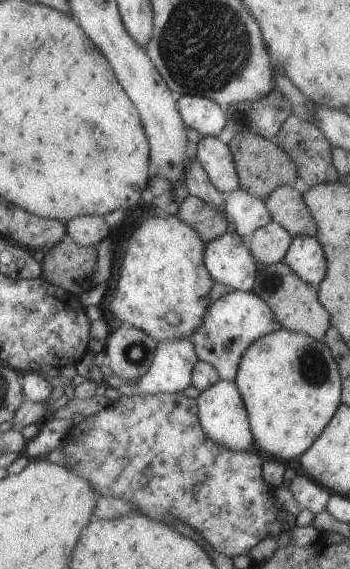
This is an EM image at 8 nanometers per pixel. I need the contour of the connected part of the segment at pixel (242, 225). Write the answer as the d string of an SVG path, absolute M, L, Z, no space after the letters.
M242 188L225 195L227 217L236 234L248 240L258 228L273 221L265 201Z

